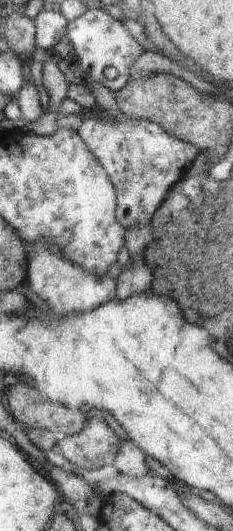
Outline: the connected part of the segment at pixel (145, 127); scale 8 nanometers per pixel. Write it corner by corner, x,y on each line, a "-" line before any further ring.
90,116
84,119
77,133
89,148
89,151
105,168
116,193
116,218
125,229
133,226
145,226
151,223
152,215
162,204
168,190
184,175
184,172
198,156
198,149
186,141
169,135
160,125
149,120
133,120
124,116
112,119
99,119

